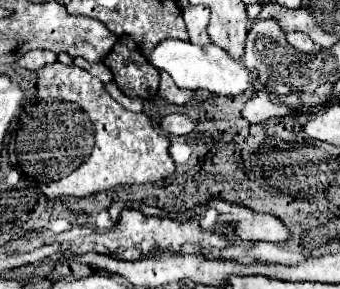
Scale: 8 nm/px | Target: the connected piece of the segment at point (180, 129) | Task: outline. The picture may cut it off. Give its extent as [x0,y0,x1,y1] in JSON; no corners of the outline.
[161,113,195,135]

